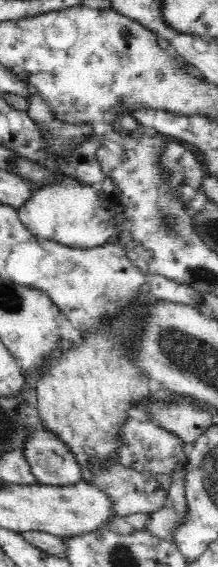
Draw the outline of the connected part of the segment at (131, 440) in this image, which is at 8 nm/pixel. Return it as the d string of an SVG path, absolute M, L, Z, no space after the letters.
M126 418L119 431L119 450L117 461L126 468L133 468L140 473L158 473L174 475L176 469L185 469L189 458L182 450L185 443L180 438L163 427L158 427L151 420L138 421L135 418Z

